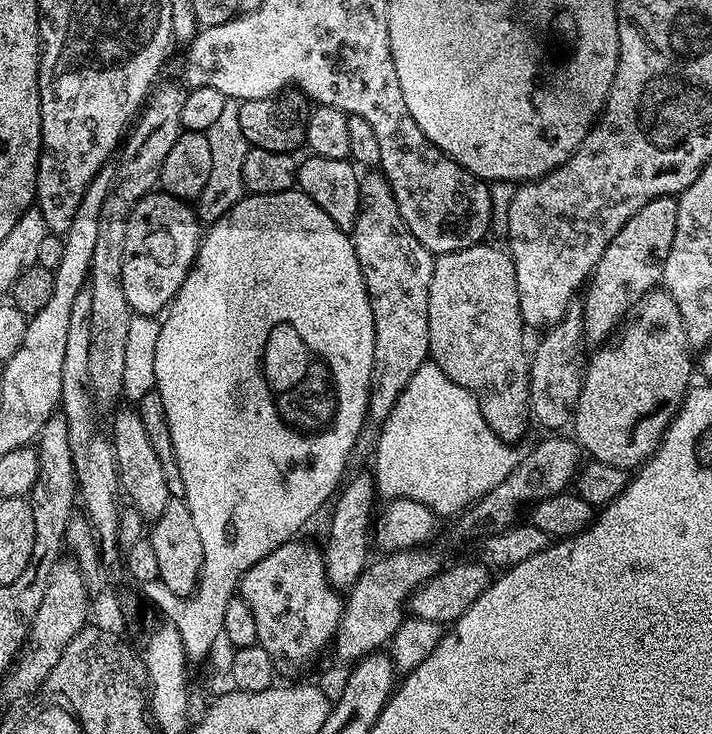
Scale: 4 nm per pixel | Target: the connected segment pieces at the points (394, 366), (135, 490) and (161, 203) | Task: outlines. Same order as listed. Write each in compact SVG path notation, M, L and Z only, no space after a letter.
M368 170L360 176L360 209L350 235L360 267L364 269L376 331L368 420L383 422L394 410L394 402L398 402L402 390L406 390L406 382L414 376L414 370L429 359L428 303L434 254L410 234L398 210L394 190L390 190L390 182L379 170Z
M139 411L118 412L111 417L110 435L112 453L116 455L116 475L127 503L129 500L145 516L145 521L151 522L158 518L158 514L162 514L162 510L166 510L170 499L166 477L162 474L162 462L158 462L154 449L150 447L150 438L146 438L146 426L142 426Z
M163 190L147 192L147 194L140 199L138 206L134 206L134 210L130 214L130 222L126 222L126 240L124 242L124 249L122 250L122 290L126 290L126 302L135 315L156 316L167 309L173 298L178 294L178 290L182 286L182 282L186 278L186 274L196 263L196 252L200 248L201 239L202 223L197 216L197 209L193 207L189 201L179 200L176 196L171 196L169 192L165 192Z

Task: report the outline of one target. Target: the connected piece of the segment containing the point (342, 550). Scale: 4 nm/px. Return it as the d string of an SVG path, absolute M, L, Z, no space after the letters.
M371 471L351 476L347 477L346 483L339 489L331 505L333 508L332 517L328 520L328 541L322 544L326 574L332 587L337 590L347 590L355 586L358 578L370 563L368 544L370 548L370 531L374 526L372 503L378 500L376 477Z

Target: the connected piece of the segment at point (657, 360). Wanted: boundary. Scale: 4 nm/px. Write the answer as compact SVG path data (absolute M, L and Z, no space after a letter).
M653 290L640 301L634 315L619 329L615 339L597 348L600 349L583 369L574 415L574 439L591 459L632 470L656 453L665 430L672 425L680 405L684 403L693 383L694 346L688 340L678 302L674 302L672 295L666 291Z

